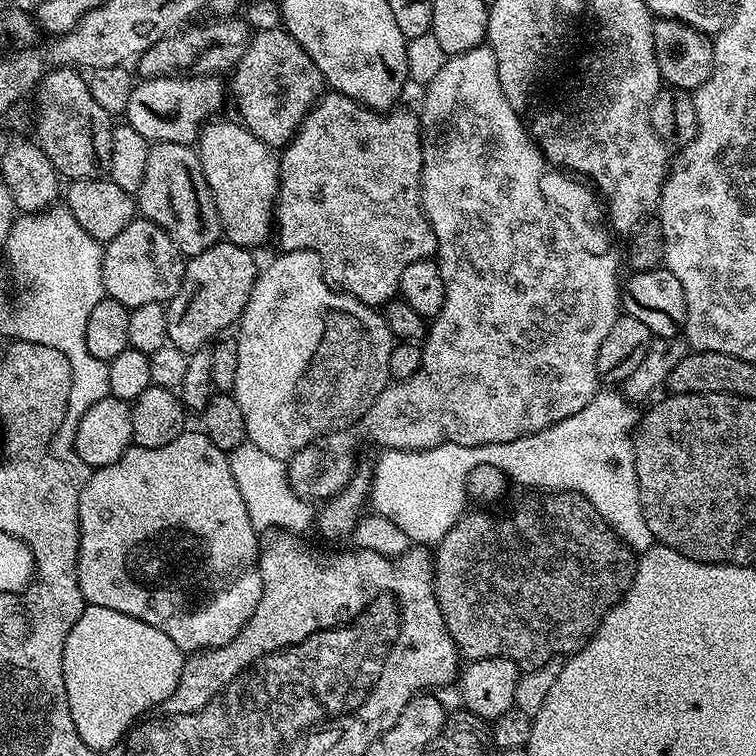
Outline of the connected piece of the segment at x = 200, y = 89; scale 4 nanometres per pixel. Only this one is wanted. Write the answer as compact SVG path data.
M169 74L165 76L155 76L152 79L141 79L135 85L130 94L130 102L126 106L123 115L126 123L142 138L150 142L174 142L175 144L187 144L189 146L197 143L200 130L204 127L209 118L215 117L216 112L226 100L226 84L219 75L193 75L193 74Z

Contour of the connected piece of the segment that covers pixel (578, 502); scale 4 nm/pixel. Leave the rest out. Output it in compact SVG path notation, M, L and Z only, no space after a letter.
M544 490L539 494L524 494L520 501L509 512L500 512L497 516L491 516L491 511L469 511L457 520L454 527L446 533L434 548L434 567L432 569L432 593L436 595L438 610L446 622L446 630L450 638L454 638L456 649L465 661L485 660L486 658L510 658L521 670L528 668L540 668L543 664L551 662L555 656L567 658L572 653L582 650L586 642L598 630L602 618L618 601L626 594L628 587L632 585L632 579L636 573L637 553L628 545L623 544L619 534L613 530L590 506L590 502L582 494L577 492L565 492L563 490Z

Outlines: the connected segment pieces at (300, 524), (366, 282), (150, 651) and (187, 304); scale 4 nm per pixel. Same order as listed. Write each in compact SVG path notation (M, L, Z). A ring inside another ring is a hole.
M247 442L229 452L228 461L234 482L238 482L238 490L242 490L242 502L246 502L250 522L256 529L285 528L287 532L304 534L307 528L313 527L313 505L302 499L290 486L285 461L274 458L266 454L266 450L258 450L258 446Z
M325 91L304 116L300 123L300 131L284 145L278 156L280 165L280 189L276 195L276 210L274 213L274 232L280 235L280 248L286 252L293 252L299 248L305 248L316 252L322 262L324 280L336 292L345 292L358 302L367 304L370 308L379 309L390 300L397 299L400 283L402 282L402 270L410 266L410 262L427 260L436 255L436 239L434 230L426 218L424 208L420 204L420 175L422 174L422 142L420 141L420 122L415 111L400 112L401 110L377 110L359 104L354 98L350 98L341 92Z
M85 605L63 646L63 684L75 729L88 748L107 752L123 741L138 719L167 703L181 681L185 659L186 654L162 630L118 610Z
M217 242L214 246L210 246L206 250L202 250L202 254L191 257L185 263L184 277L182 278L182 286L178 286L178 290L174 294L174 298L167 301L166 307L166 334L168 335L169 344L173 344L178 350L186 353L197 352L198 349L211 345L228 327L235 325L239 321L240 316L244 312L244 301L246 294L256 284L258 275L258 263L251 251L237 244L227 242Z

